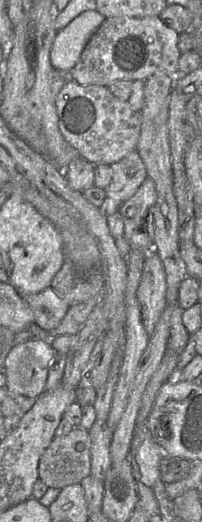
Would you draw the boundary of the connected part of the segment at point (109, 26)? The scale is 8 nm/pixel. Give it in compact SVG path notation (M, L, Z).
M159 16L106 18L72 69L72 79L81 85L107 87L116 80L145 81L155 73L175 78L181 56L178 40L179 33L166 26Z

